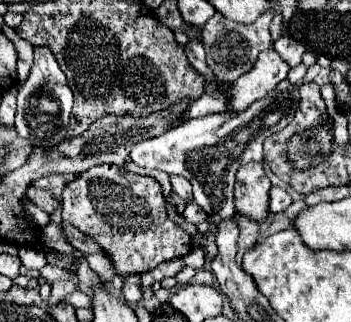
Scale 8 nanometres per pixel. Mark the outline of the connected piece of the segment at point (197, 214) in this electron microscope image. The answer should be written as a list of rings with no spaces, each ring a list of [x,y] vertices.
[[[188,202],[186,210],[184,210],[184,218],[192,224],[200,224],[200,222],[206,220],[206,212],[196,202]]]

